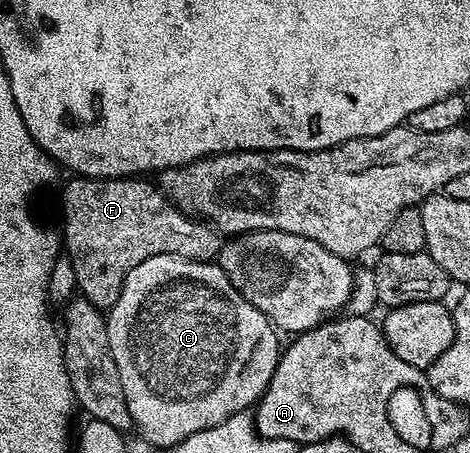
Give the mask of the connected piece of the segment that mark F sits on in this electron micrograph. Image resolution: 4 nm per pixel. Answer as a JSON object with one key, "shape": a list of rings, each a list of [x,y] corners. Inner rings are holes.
{"shape":[[[72,177],[60,195],[61,201],[64,202],[63,250],[66,255],[68,251],[68,259],[72,262],[72,275],[80,286],[79,294],[101,309],[111,309],[118,301],[126,277],[130,269],[134,269],[134,265],[142,265],[142,261],[155,255],[179,255],[184,261],[215,260],[222,246],[221,236],[199,218],[179,209],[167,211],[164,207],[156,207],[156,203],[165,202],[166,196],[163,190],[155,186],[152,188],[150,184],[144,182],[148,181],[140,177],[127,179]]]}

